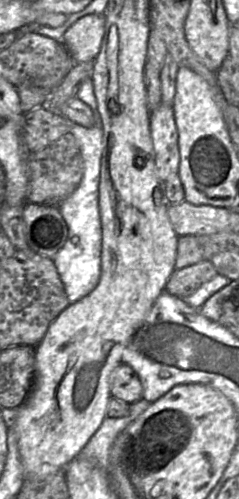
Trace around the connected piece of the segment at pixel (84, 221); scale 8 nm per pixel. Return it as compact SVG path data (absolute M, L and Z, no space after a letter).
M91 77L79 85L76 97L87 104L94 115L92 127L84 127L70 121L70 132L74 135L84 162L84 172L75 191L57 205L68 228L64 246L53 258L53 262L64 285L69 303L75 303L90 294L98 285L101 276L102 226L99 210L100 164L103 150L102 121L97 107Z

